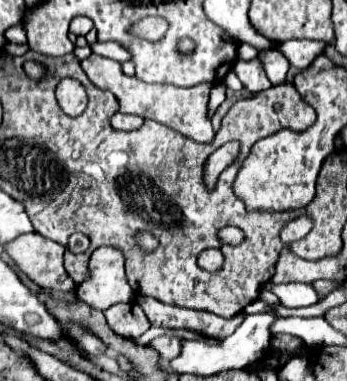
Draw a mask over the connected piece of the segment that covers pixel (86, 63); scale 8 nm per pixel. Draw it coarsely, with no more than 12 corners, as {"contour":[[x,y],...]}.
{"contour":[[81,60],[95,86],[117,96],[123,114],[161,122],[211,142],[211,86],[145,84],[119,62]]}

